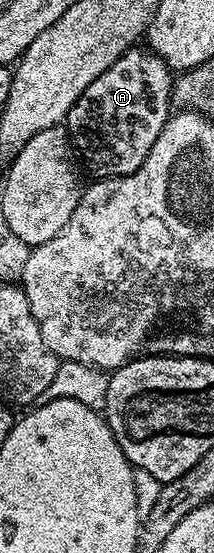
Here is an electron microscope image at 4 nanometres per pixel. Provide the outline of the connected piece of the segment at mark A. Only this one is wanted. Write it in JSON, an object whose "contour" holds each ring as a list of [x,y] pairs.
{"contour":[[[144,46],[123,52],[74,102],[66,127],[75,155],[93,172],[93,177],[129,176],[146,162],[150,146],[162,134],[173,107],[174,72],[161,56]]]}

